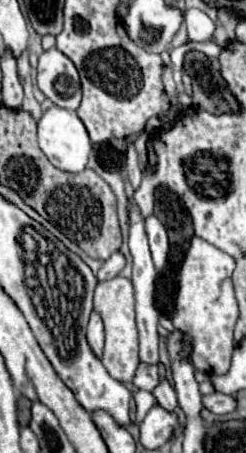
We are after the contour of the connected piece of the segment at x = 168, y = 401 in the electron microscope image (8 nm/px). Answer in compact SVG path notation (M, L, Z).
M158 363L158 375L160 375L160 381L158 385L152 389L152 395L156 397L156 401L162 405L162 407L168 407L168 411L174 411L178 401L176 401L176 391L172 387L172 383L168 381L166 377L166 367L162 363Z

